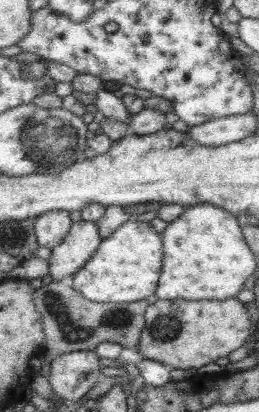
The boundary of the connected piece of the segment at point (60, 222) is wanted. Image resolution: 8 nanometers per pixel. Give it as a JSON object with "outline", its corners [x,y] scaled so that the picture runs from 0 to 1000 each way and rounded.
{"outline":[[[212,510],[143,529],[139,566],[162,597],[205,604],[251,587],[290,544],[270,519],[270,512]]]}

